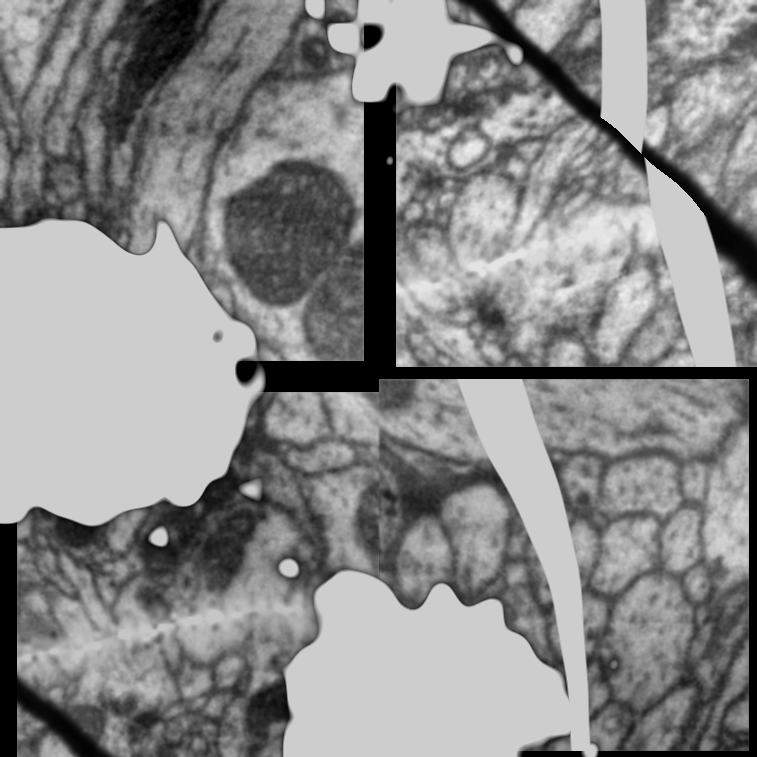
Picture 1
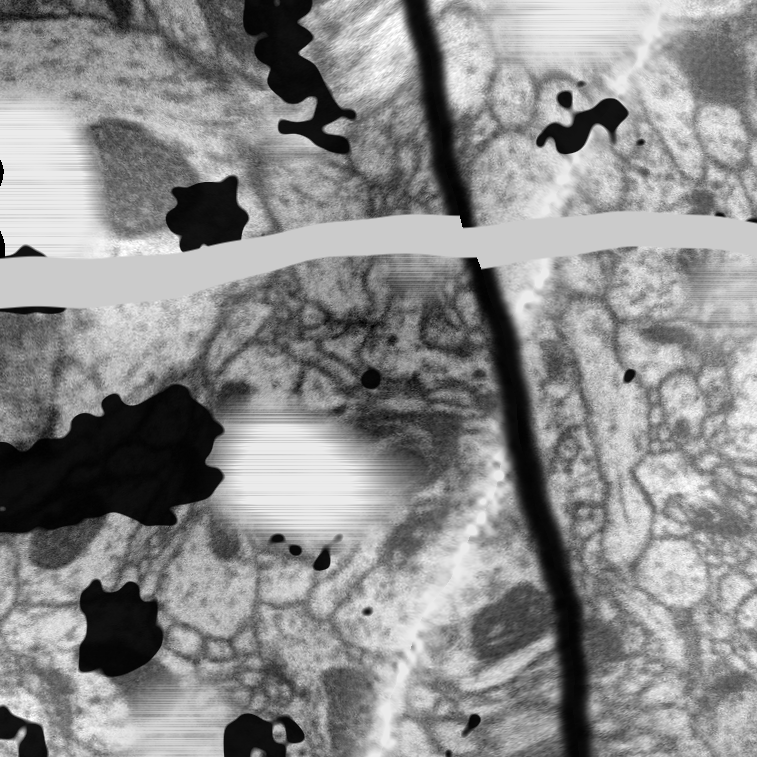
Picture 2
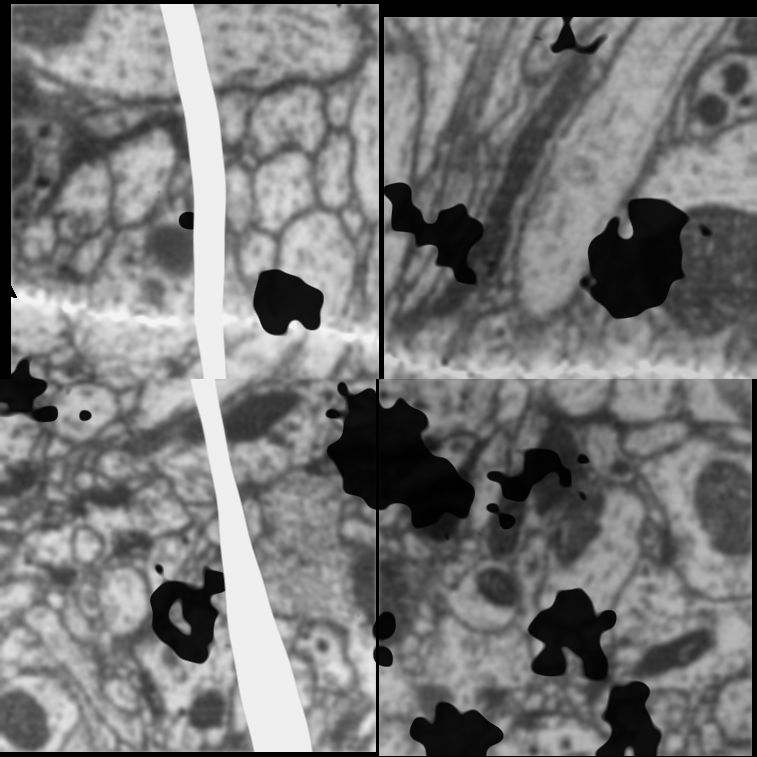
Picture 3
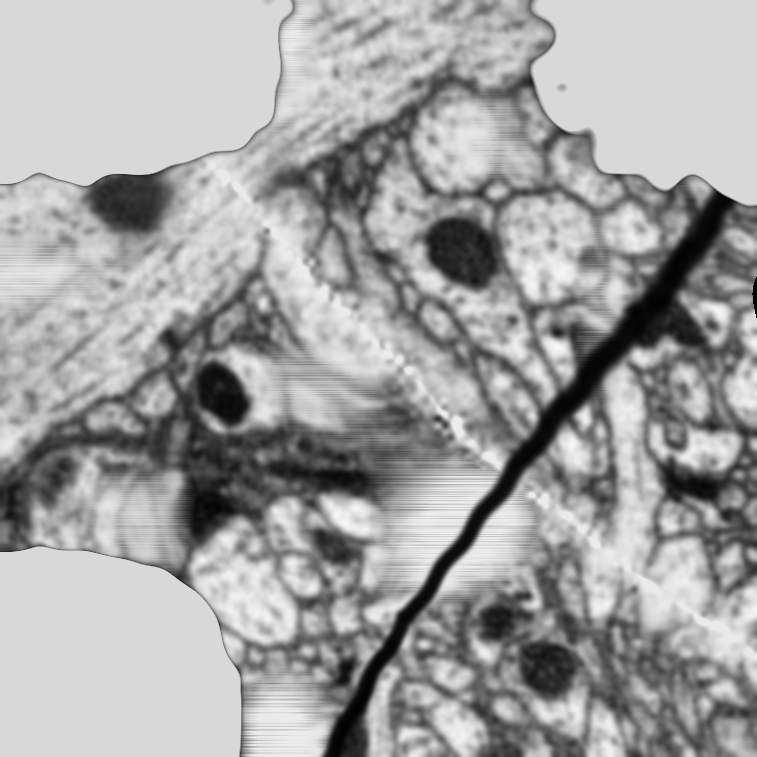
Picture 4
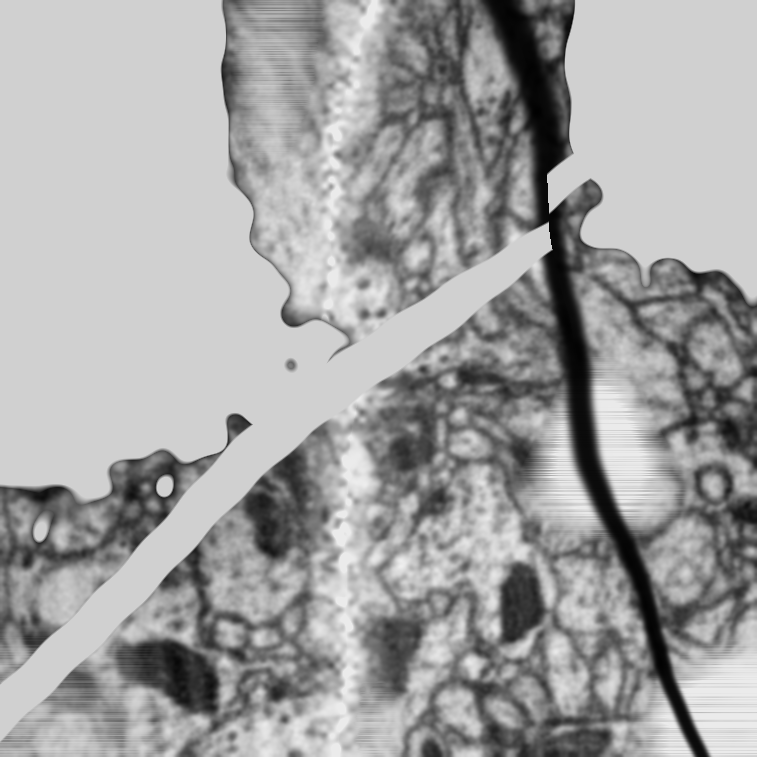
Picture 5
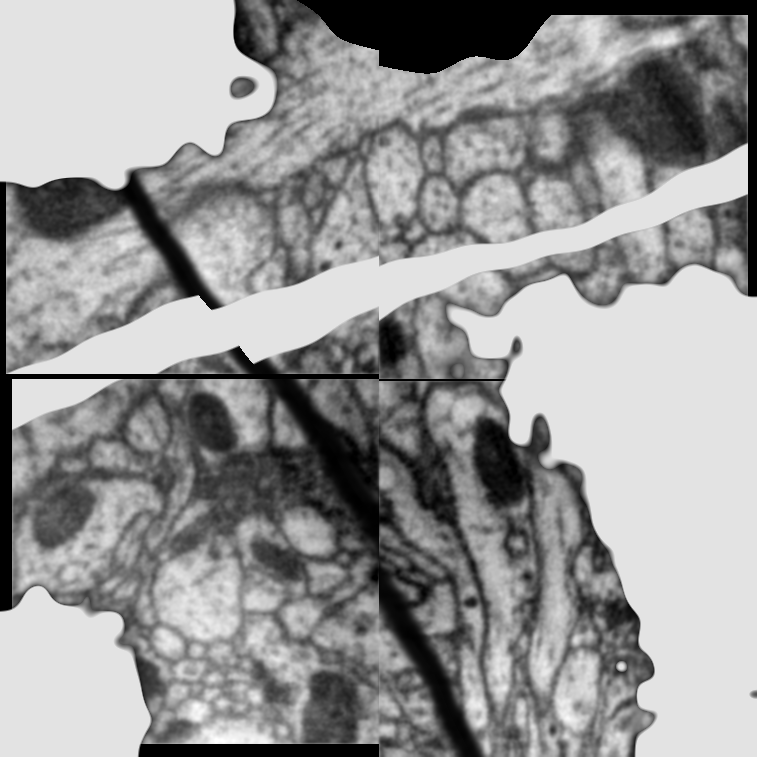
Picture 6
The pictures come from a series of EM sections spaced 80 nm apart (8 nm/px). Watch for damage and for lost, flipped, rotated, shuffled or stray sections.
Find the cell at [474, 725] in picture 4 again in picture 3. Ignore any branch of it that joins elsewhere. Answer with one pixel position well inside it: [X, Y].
[388, 751]

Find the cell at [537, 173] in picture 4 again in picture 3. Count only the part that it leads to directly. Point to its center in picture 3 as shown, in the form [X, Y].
[333, 184]

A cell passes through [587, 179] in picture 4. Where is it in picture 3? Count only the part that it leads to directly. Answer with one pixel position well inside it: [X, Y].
[284, 185]

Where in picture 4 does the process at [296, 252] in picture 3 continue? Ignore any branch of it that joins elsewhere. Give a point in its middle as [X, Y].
[551, 245]

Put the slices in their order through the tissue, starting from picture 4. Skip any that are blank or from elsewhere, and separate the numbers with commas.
4, 6, 2, 5, 1, 3

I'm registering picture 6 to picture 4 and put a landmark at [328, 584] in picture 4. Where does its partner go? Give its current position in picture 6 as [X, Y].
[280, 604]

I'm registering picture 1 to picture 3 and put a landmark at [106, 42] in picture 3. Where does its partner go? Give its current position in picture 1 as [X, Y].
[421, 400]

